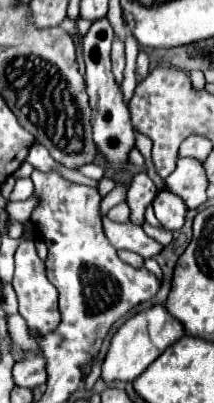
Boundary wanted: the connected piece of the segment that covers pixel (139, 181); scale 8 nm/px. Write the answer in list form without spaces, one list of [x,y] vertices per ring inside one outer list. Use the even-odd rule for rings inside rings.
[[[143,171],[133,175],[131,187],[127,191],[127,205],[131,207],[131,217],[129,217],[131,223],[137,223],[137,225],[145,223],[145,217],[143,217],[145,207],[155,199],[156,193],[156,186]]]

